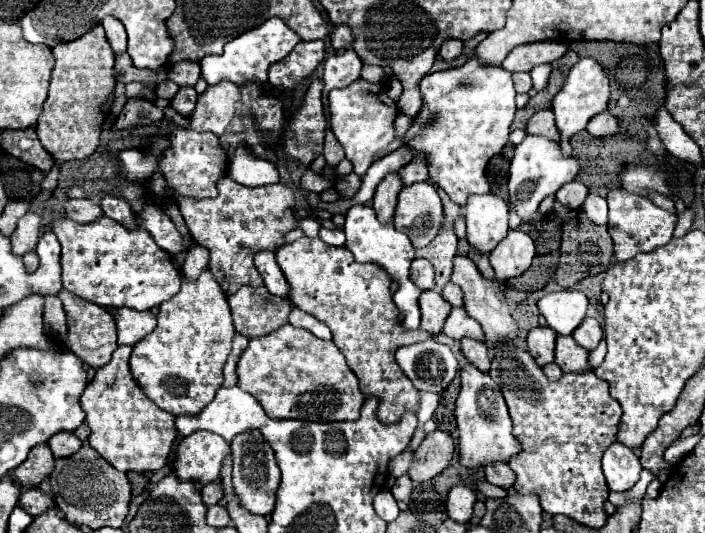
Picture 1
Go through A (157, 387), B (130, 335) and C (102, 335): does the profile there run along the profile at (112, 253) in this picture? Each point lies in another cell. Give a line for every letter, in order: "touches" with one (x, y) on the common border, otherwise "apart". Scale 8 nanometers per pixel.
A: touches (173, 296)
B: touches (132, 309)
C: touches (87, 299)

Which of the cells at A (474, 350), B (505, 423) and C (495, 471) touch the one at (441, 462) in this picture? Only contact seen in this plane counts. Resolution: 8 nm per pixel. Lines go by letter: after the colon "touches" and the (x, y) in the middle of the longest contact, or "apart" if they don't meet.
A: apart
B: touches (456, 443)
C: apart

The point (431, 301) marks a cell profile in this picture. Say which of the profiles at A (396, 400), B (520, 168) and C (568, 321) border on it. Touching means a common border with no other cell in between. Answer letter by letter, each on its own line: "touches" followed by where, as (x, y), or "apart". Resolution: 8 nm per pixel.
A: touches (426, 331)
B: apart
C: apart

